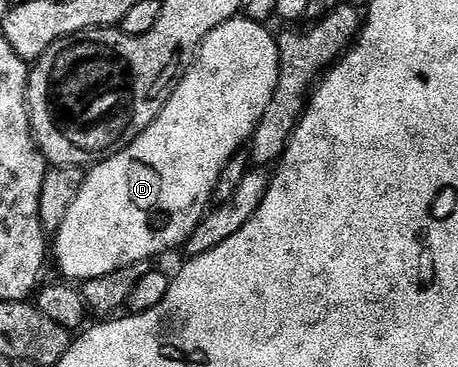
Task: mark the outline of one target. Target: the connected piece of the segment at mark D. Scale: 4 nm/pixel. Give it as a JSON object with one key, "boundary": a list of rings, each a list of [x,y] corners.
{"boundary":[[[247,17],[231,19],[229,23],[224,23],[218,29],[214,29],[206,37],[204,44],[200,46],[200,52],[192,62],[191,69],[182,77],[178,89],[174,89],[170,101],[164,106],[162,113],[158,113],[154,122],[130,146],[122,149],[116,155],[111,155],[109,159],[101,159],[85,174],[82,189],[78,197],[74,197],[74,205],[70,205],[70,213],[66,213],[66,221],[62,221],[62,225],[54,233],[54,259],[56,255],[56,263],[60,266],[61,273],[65,275],[61,275],[65,280],[83,281],[94,277],[106,277],[106,273],[114,273],[114,269],[122,269],[126,265],[135,263],[148,263],[155,255],[160,255],[163,251],[172,251],[176,246],[177,250],[188,242],[190,233],[194,233],[194,229],[204,220],[210,210],[215,187],[218,185],[223,167],[251,140],[258,121],[262,121],[262,113],[266,113],[266,105],[270,105],[270,97],[274,97],[274,89],[278,85],[278,73],[280,72],[280,51],[276,47],[277,36],[271,35],[268,29],[265,24],[255,23]]]}

